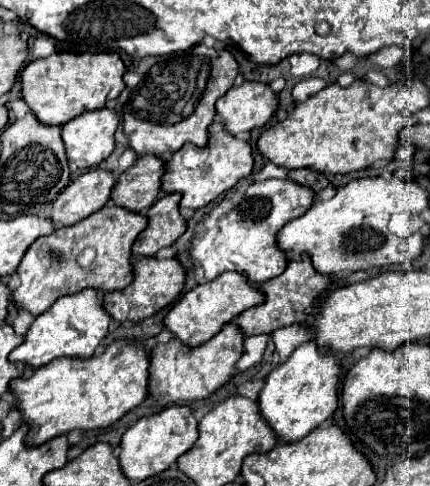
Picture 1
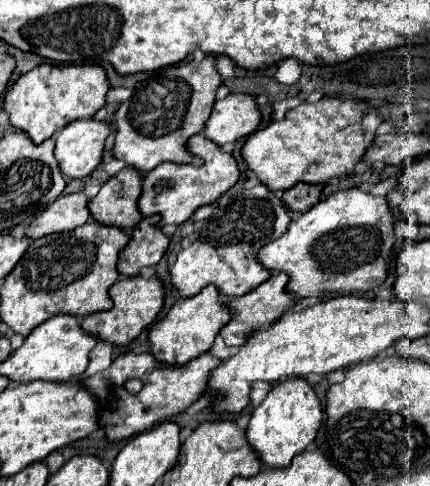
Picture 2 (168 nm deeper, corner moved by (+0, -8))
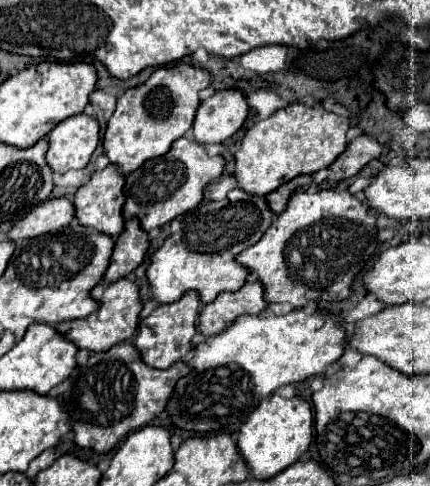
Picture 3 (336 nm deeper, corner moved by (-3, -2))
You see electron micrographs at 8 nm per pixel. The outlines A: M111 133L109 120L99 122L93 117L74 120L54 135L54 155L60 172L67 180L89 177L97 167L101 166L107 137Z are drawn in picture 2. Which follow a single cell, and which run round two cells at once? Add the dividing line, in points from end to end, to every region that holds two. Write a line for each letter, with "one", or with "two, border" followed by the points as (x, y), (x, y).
A: one

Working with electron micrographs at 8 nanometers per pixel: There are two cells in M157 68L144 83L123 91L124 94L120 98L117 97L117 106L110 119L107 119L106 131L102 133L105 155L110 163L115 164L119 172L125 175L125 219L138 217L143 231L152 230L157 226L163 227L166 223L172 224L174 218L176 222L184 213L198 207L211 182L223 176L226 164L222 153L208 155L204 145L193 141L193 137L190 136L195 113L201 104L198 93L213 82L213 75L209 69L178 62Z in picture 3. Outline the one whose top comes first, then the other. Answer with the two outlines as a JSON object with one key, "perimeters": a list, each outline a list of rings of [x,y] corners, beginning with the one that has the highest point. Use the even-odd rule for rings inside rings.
{"perimeters":[[[[175,63],[158,69],[149,76],[144,83],[123,91],[123,95],[117,97],[117,106],[110,119],[107,119],[107,128],[102,133],[103,150],[110,163],[119,168],[119,172],[127,175],[142,167],[144,162],[157,156],[163,156],[170,151],[172,143],[178,138],[190,134],[191,127],[194,124],[195,113],[201,104],[198,93],[204,90],[213,82],[213,75],[209,69],[201,66],[192,66],[191,63]]],[[[190,134],[178,138],[167,154],[152,158],[144,162],[138,170],[125,175],[125,219],[138,217],[143,231],[163,227],[166,223],[172,224],[174,218],[176,222],[184,213],[200,205],[206,196],[207,187],[223,176],[225,164],[222,153],[208,155],[204,145],[193,141]]]]}

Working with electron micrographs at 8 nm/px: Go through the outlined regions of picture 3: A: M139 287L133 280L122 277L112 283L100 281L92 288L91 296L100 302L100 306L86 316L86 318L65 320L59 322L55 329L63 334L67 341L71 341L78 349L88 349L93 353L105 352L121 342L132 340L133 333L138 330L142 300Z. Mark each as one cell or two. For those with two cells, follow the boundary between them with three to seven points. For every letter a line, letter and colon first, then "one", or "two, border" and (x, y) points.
A: one

